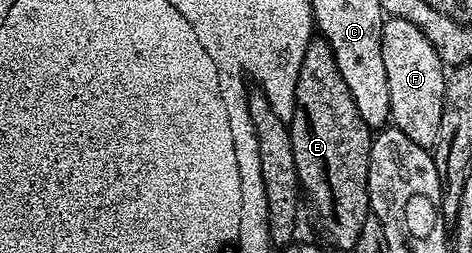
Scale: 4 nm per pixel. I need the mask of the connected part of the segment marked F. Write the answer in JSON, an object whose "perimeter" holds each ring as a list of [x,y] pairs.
{"perimeter":[[[389,17],[381,25],[383,65],[387,68],[387,85],[391,88],[392,126],[397,127],[415,145],[432,149],[439,137],[439,125],[443,121],[443,89],[446,68],[439,53],[427,41],[427,37],[411,21]]]}

